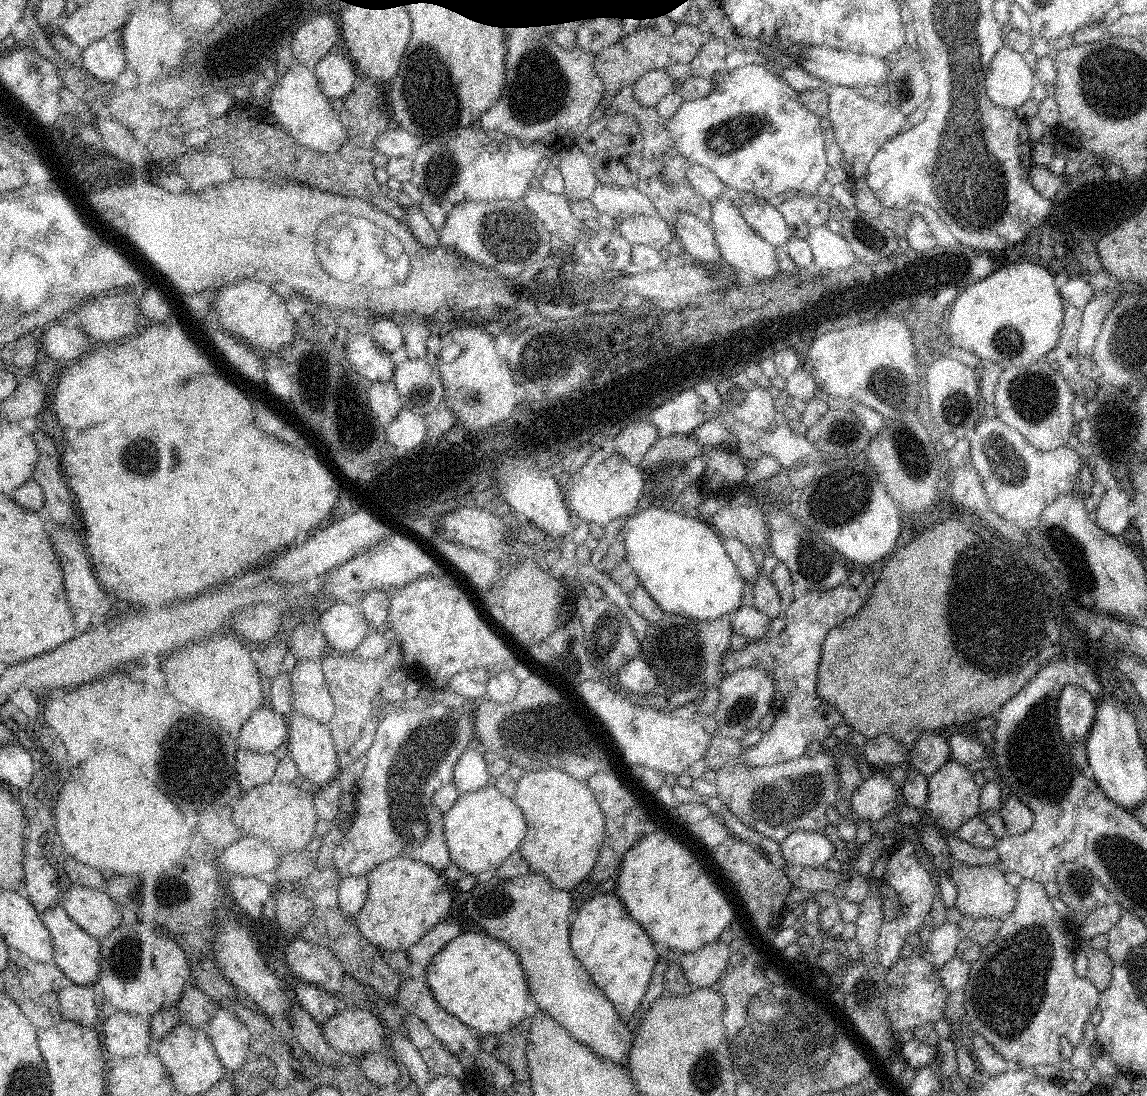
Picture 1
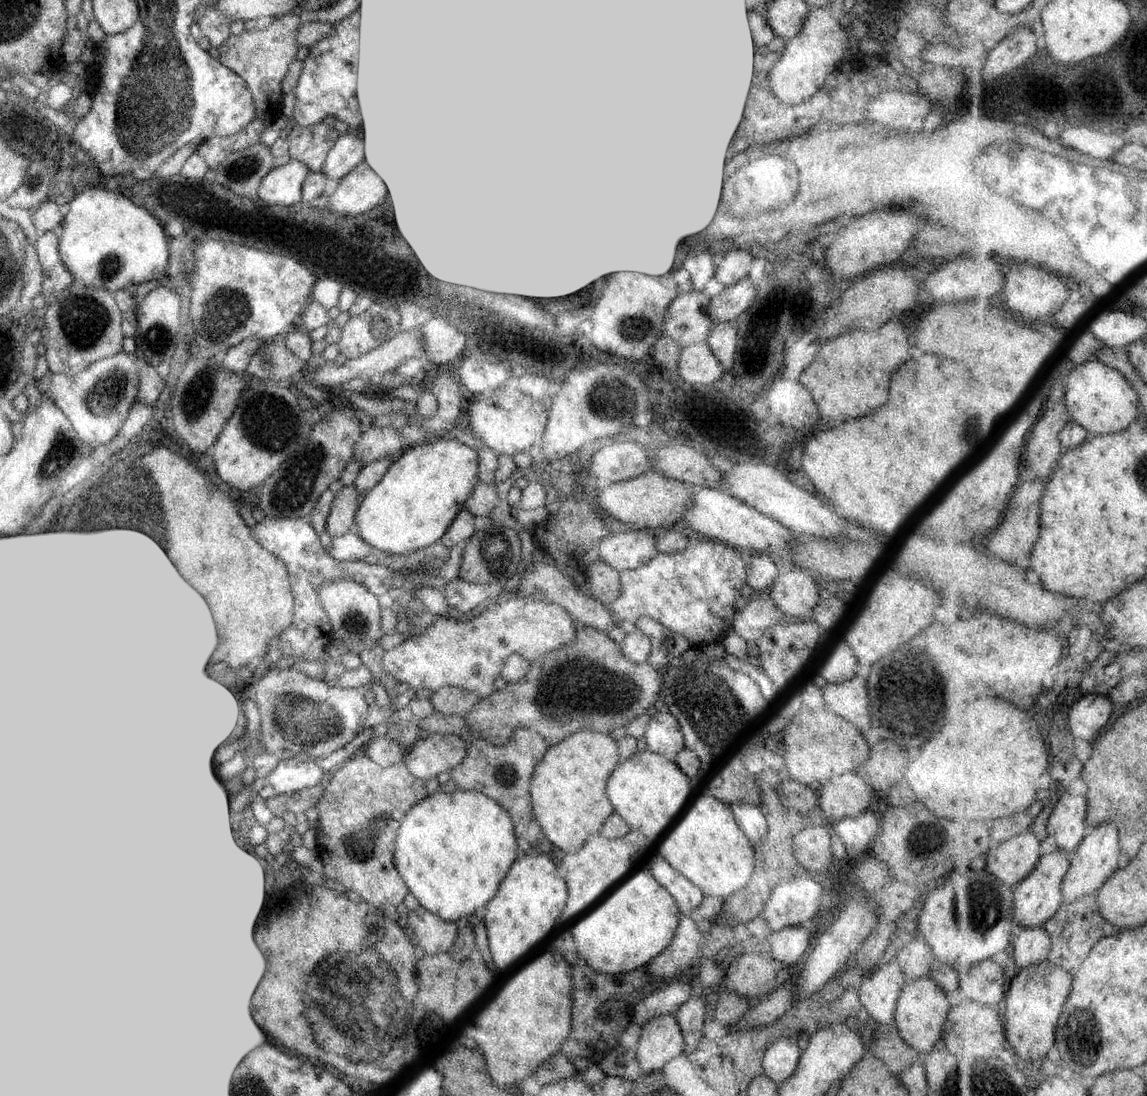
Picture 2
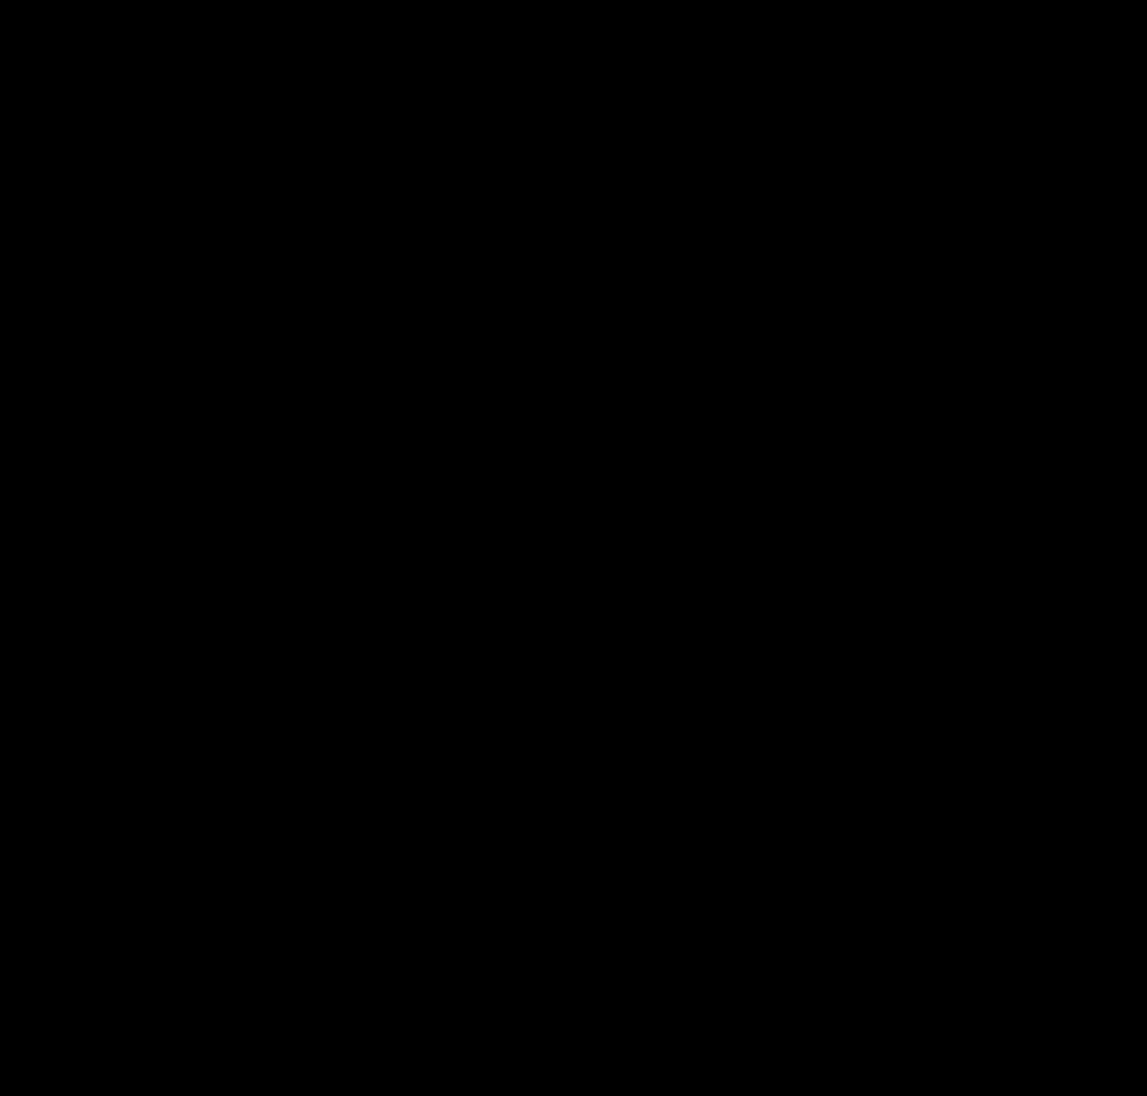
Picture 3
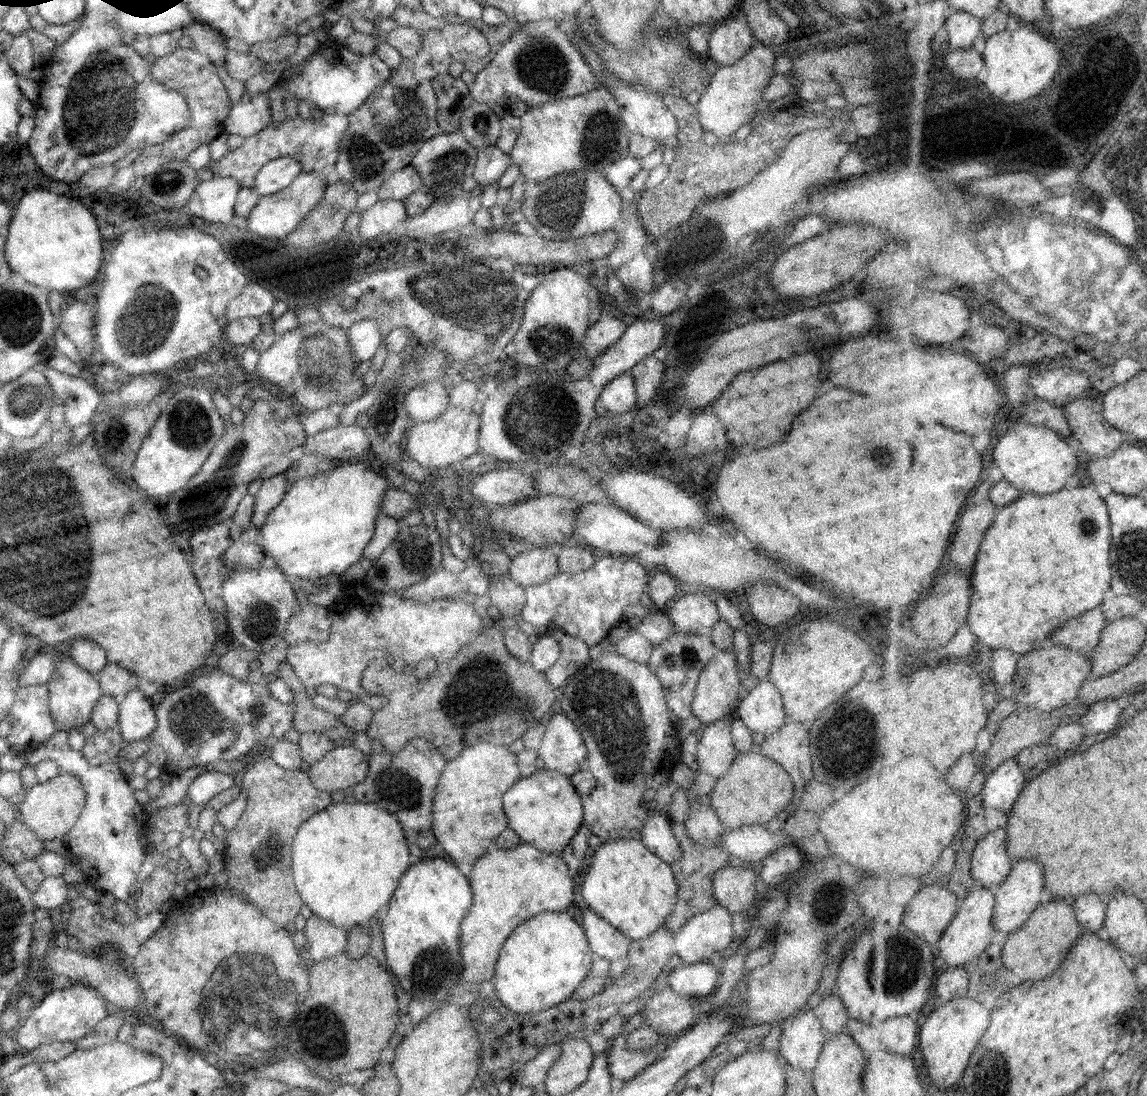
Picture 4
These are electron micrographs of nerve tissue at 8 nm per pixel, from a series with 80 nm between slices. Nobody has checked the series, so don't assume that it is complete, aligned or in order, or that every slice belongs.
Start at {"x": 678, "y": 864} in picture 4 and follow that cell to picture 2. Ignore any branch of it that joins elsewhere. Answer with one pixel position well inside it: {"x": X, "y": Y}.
{"x": 774, "y": 860}

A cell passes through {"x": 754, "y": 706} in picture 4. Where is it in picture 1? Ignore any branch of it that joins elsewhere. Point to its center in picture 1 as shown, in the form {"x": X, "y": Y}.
{"x": 265, "y": 730}

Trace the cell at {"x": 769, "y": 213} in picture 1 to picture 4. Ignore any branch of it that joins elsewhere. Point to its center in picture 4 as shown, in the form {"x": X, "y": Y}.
{"x": 279, "y": 174}

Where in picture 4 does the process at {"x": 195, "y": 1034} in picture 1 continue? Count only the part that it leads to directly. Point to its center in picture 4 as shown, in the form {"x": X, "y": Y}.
{"x": 837, "y": 1078}

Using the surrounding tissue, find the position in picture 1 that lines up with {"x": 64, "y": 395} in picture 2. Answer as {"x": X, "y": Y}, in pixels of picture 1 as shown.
{"x": 1053, "y": 469}

